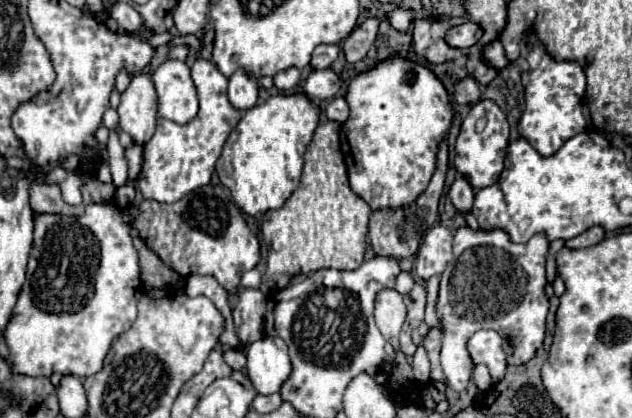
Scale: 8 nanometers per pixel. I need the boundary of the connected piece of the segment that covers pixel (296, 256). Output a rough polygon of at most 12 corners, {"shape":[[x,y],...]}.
{"shape":[[337,121],[317,125],[301,183],[263,215],[275,275],[357,269],[369,205]]}

